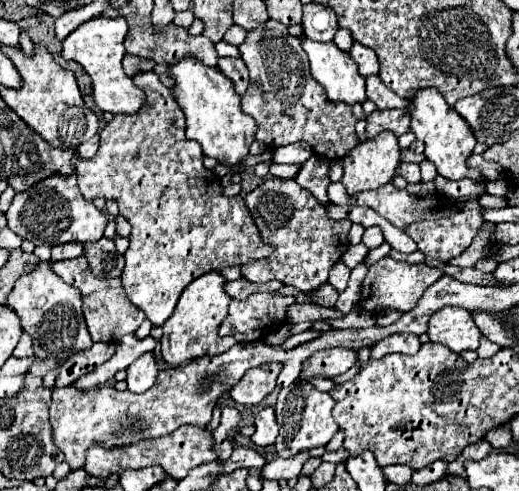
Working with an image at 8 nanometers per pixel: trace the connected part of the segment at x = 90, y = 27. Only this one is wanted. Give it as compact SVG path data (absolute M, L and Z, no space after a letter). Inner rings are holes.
M99 16L89 22L83 22L77 30L73 30L73 34L69 34L63 40L61 56L65 60L79 62L85 68L85 72L91 76L91 82L93 82L95 104L103 112L135 114L145 102L143 90L133 84L133 78L129 78L121 66L121 60L125 56L125 48L123 48L125 34L127 34L125 18L101 18Z

